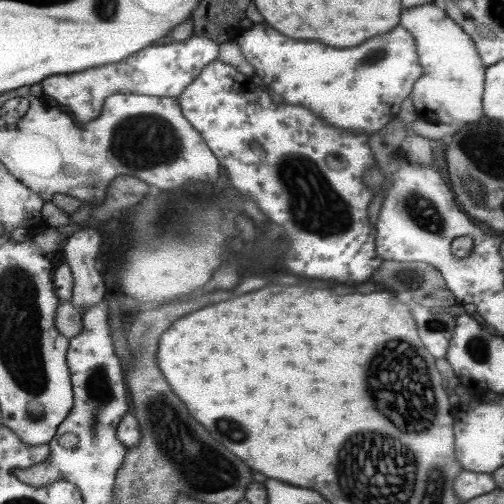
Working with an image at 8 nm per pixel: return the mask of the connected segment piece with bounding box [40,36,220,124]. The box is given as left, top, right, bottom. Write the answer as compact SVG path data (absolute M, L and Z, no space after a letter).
M187 38L184 42L172 42L166 46L147 46L140 50L140 54L132 54L124 62L116 66L98 66L96 70L84 70L80 74L64 74L56 78L48 78L42 82L44 94L52 96L61 108L68 109L80 124L90 122L103 112L104 101L115 93L138 93L158 98L168 97L178 99L207 68L211 62L216 61L220 52L218 41L211 38Z

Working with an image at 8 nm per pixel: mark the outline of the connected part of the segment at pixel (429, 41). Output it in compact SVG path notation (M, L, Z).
M434 1L414 8L404 8L400 26L415 36L424 68L424 76L416 81L416 90L412 90L410 96L417 116L438 124L478 122L483 112L487 66L484 66L472 37L464 32L463 27L447 11L437 7Z

